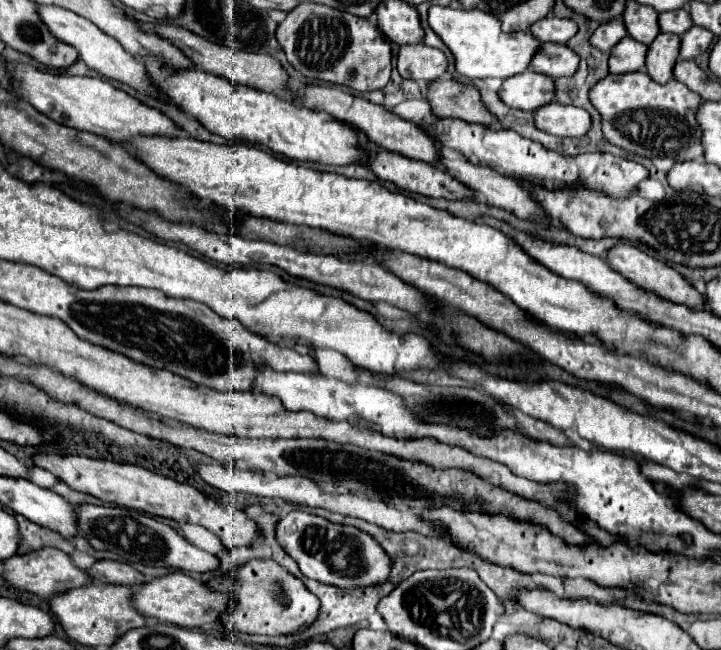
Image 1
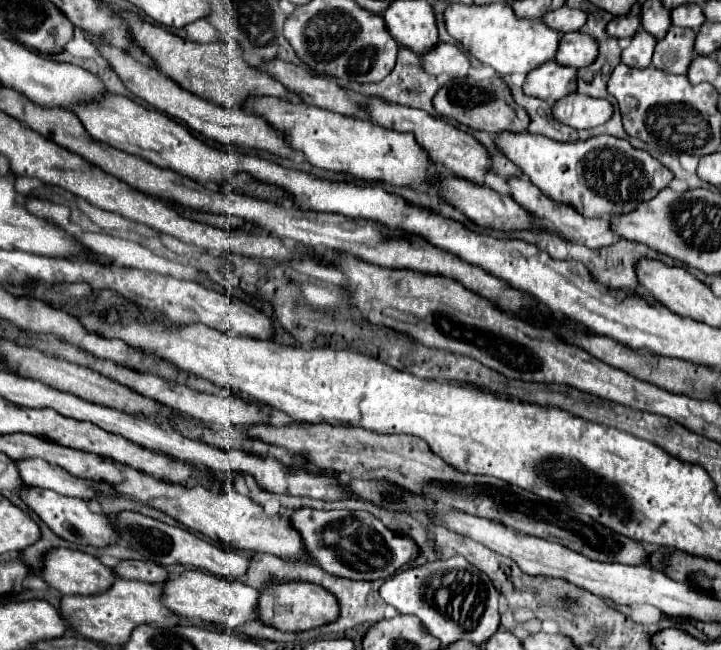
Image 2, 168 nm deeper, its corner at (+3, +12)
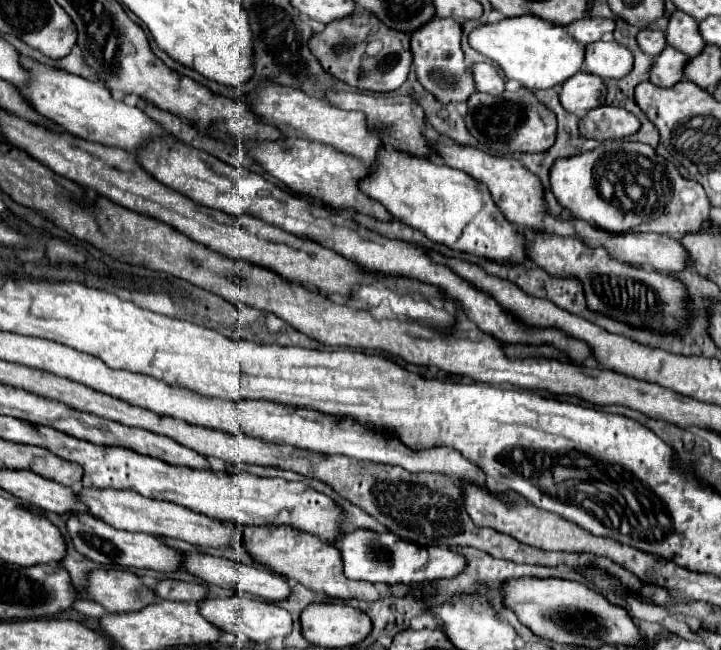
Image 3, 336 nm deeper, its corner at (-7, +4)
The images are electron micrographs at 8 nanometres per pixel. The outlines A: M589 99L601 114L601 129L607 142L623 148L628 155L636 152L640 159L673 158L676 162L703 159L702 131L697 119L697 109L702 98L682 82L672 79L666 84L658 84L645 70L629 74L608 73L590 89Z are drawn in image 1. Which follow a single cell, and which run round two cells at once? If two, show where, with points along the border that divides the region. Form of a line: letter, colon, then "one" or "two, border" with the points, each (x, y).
A: one

